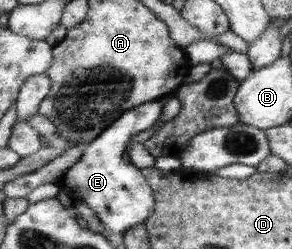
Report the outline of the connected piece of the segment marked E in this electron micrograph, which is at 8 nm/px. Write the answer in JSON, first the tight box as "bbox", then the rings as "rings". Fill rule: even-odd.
{"bbox":[59,99,169,233],"rings":[[[169,99],[151,101],[125,111],[92,143],[84,146],[83,155],[59,179],[59,191],[67,193],[73,203],[86,204],[108,227],[110,233],[122,233],[144,221],[155,211],[153,191],[138,167],[123,159],[126,143],[137,134],[159,123],[162,110]]]}

